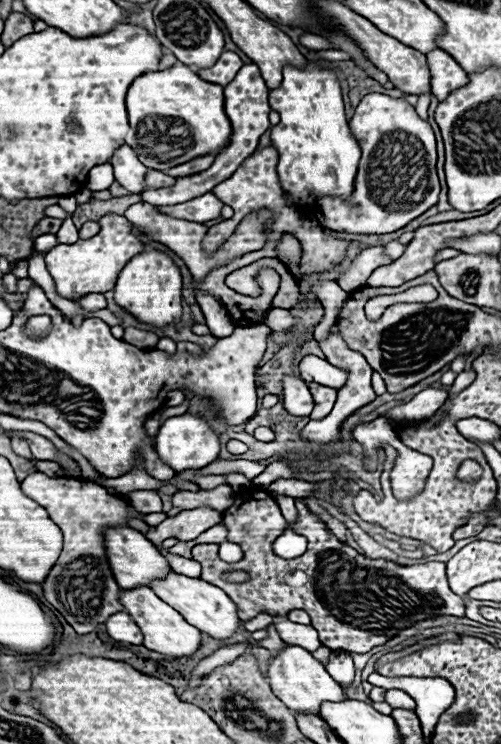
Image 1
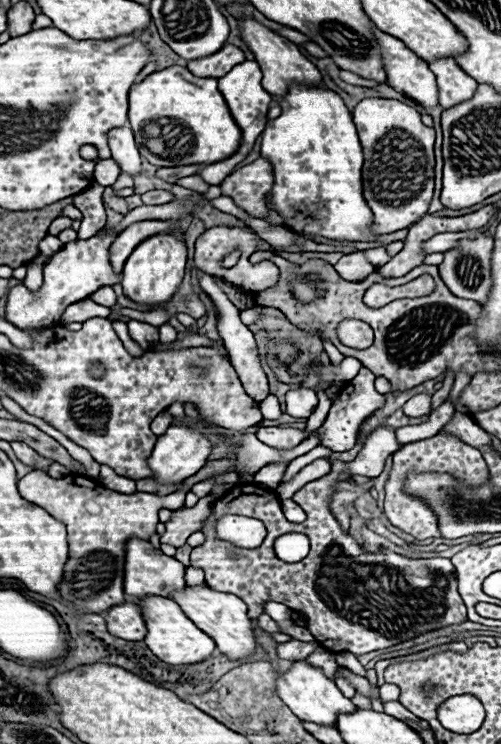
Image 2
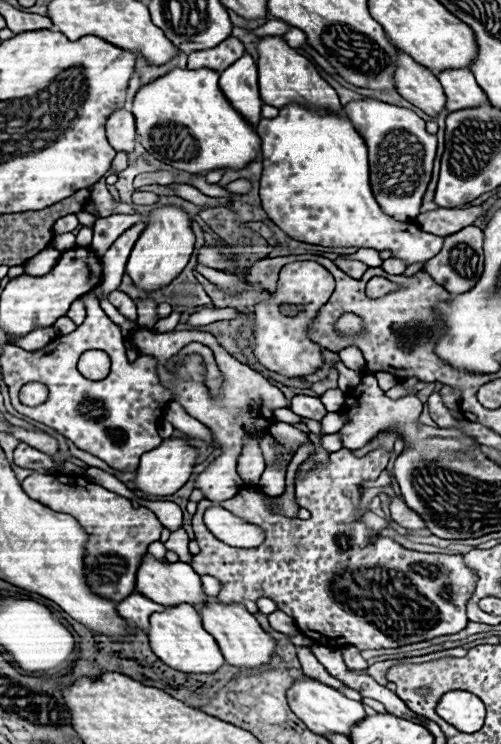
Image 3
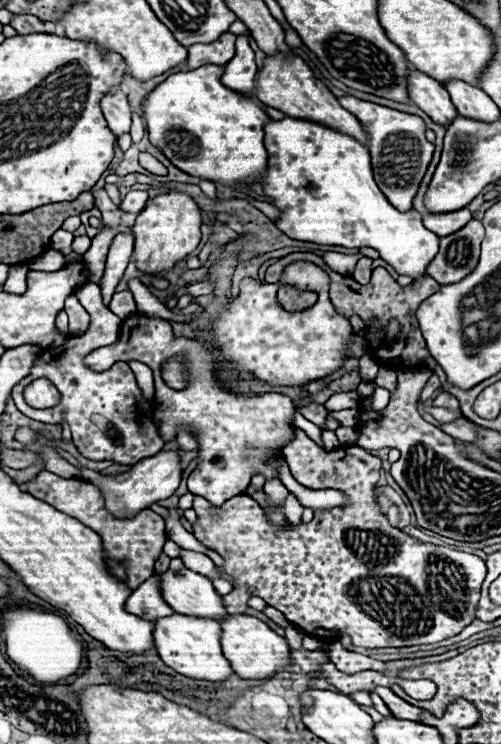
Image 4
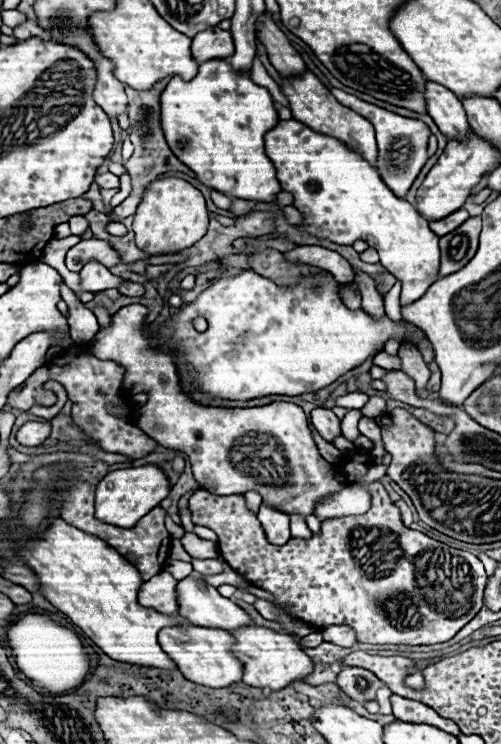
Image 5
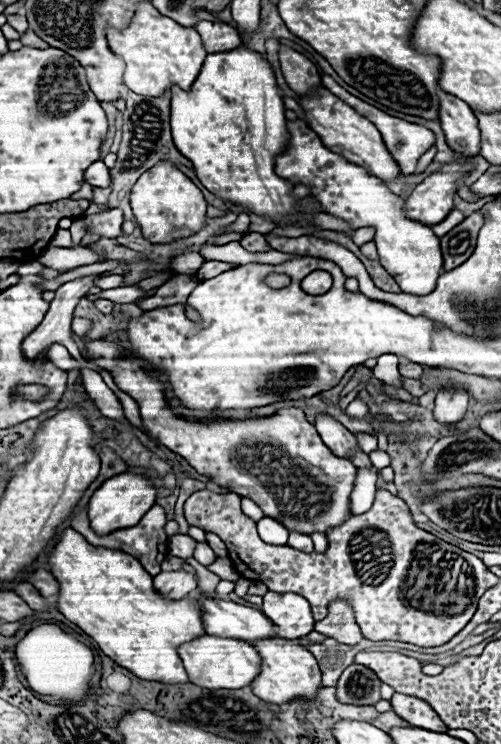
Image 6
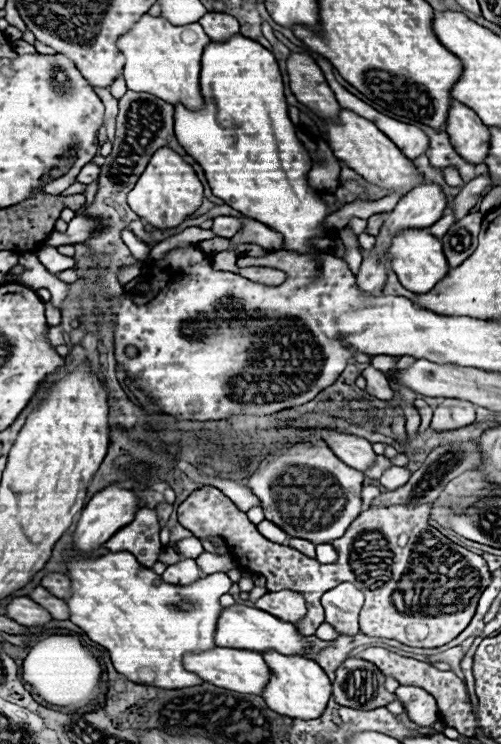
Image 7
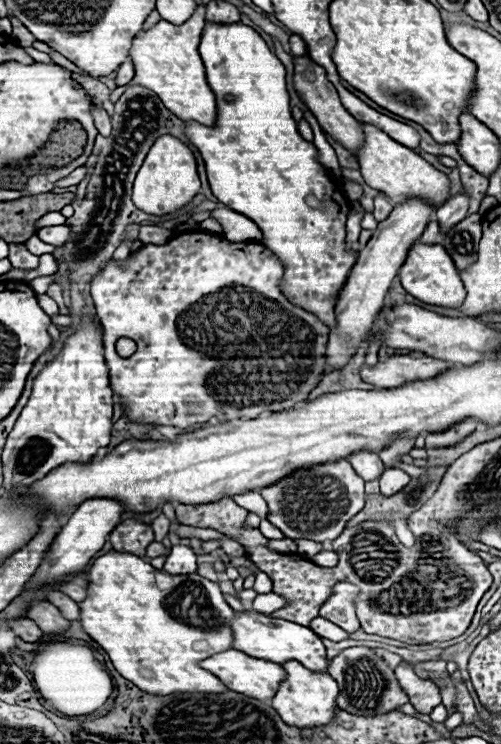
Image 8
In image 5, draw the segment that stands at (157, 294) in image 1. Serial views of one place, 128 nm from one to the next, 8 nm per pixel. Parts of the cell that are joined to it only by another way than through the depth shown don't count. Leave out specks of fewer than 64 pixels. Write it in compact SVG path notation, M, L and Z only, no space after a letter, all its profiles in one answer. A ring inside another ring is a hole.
M180 178L154 180L146 186L144 198L138 204L138 212L134 214L132 228L136 232L136 246L150 256L190 248L208 230L208 210L204 196L200 194L200 190Z

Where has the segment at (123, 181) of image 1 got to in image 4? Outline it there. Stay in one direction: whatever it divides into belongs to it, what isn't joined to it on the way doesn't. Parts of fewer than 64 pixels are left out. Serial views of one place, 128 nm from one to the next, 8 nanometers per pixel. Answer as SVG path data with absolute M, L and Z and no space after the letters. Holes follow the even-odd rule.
M110 90L110 94L106 94L106 98L100 102L104 118L108 122L108 128L112 130L112 134L118 138L126 132L130 132L130 106L126 96L120 90Z

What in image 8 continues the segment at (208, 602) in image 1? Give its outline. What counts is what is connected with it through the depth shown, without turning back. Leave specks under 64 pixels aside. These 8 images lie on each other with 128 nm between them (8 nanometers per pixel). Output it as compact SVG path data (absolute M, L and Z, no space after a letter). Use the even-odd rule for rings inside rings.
M294 660L284 662L282 668L286 670L286 678L278 686L278 692L272 698L272 708L282 716L282 720L298 728L320 726L320 724L332 722L334 708L336 708L336 696L338 696L336 682L328 674L308 670L300 662L294 662Z

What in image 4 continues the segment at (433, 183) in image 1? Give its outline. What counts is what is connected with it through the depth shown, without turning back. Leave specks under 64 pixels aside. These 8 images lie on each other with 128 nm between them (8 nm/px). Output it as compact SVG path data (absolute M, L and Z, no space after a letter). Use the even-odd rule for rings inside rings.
M342 96L338 100L346 110L350 110L360 120L360 124L364 126L364 130L368 134L372 172L374 172L374 180L376 180L378 188L382 190L382 194L388 198L388 202L396 210L400 210L400 212L412 210L412 200L418 192L418 186L422 182L422 176L424 176L424 172L432 160L432 152L434 152L434 144L430 144L424 138L424 130L426 130L424 120L420 116L392 110L392 108L386 108L386 106L380 106L374 102L358 100L354 96Z

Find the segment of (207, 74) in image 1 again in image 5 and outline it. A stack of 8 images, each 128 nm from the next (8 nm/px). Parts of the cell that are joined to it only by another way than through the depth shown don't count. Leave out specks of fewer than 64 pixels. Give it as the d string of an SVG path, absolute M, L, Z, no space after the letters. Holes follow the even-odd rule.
M204 30L192 38L192 58L196 62L206 62L206 60L224 60L232 56L234 44L232 36L226 30Z

